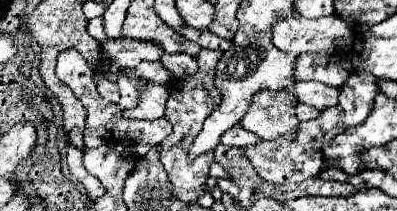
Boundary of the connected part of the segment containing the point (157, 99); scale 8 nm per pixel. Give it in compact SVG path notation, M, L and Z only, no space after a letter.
M149 84L141 92L141 104L137 108L131 108L123 112L125 118L139 118L139 120L157 120L165 112L167 102L167 88L161 84Z

